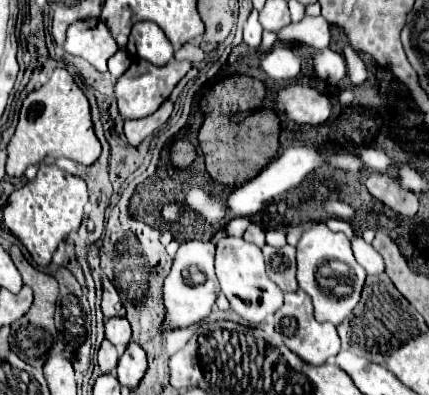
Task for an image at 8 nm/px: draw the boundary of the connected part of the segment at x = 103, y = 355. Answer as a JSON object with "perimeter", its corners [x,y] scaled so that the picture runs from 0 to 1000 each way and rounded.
{"perimeter":[[[240,858],[235,884],[231,884],[231,929],[240,944],[259,944],[273,929],[273,909],[277,894],[268,889],[268,878],[259,878],[259,868],[249,868],[249,858]]]}

